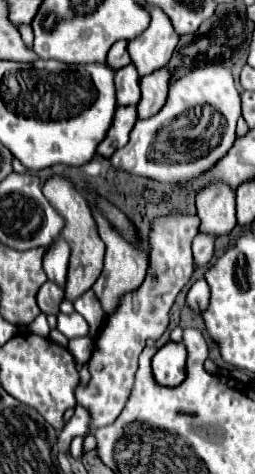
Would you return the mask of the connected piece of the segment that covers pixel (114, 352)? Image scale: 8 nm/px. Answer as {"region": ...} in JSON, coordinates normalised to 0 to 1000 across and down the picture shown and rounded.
{"region":[[[667,451],[651,460],[620,460],[596,468],[588,574],[565,599],[533,612],[533,620],[494,620],[502,629],[478,633],[463,654],[416,675],[408,692],[392,696],[369,722],[369,743],[353,751],[361,797],[337,814],[306,810],[290,823],[298,852],[337,861],[353,873],[353,911],[463,882],[471,865],[494,852],[494,840],[510,835],[525,789],[541,776],[541,751],[565,738],[573,717],[588,709],[627,713],[635,700],[651,696],[659,658],[682,641],[682,629],[714,612],[714,603],[737,599],[761,574],[745,515],[753,502],[776,494],[776,473],[784,473],[776,456],[714,456],[714,451]]]}

